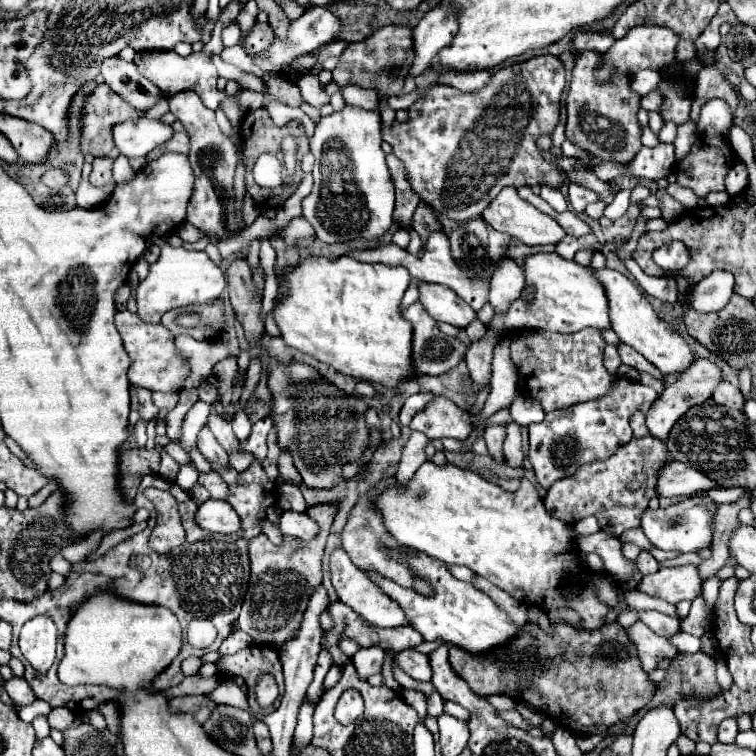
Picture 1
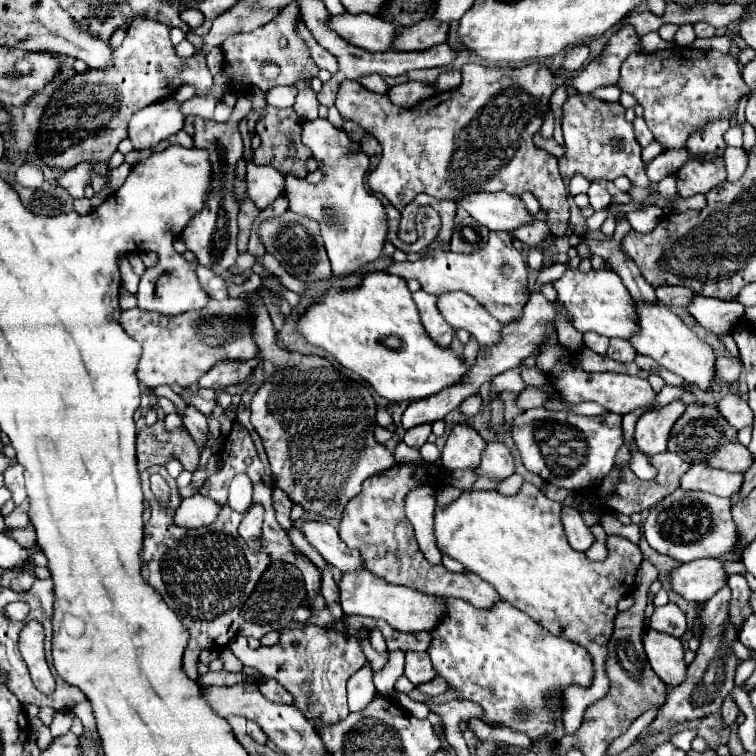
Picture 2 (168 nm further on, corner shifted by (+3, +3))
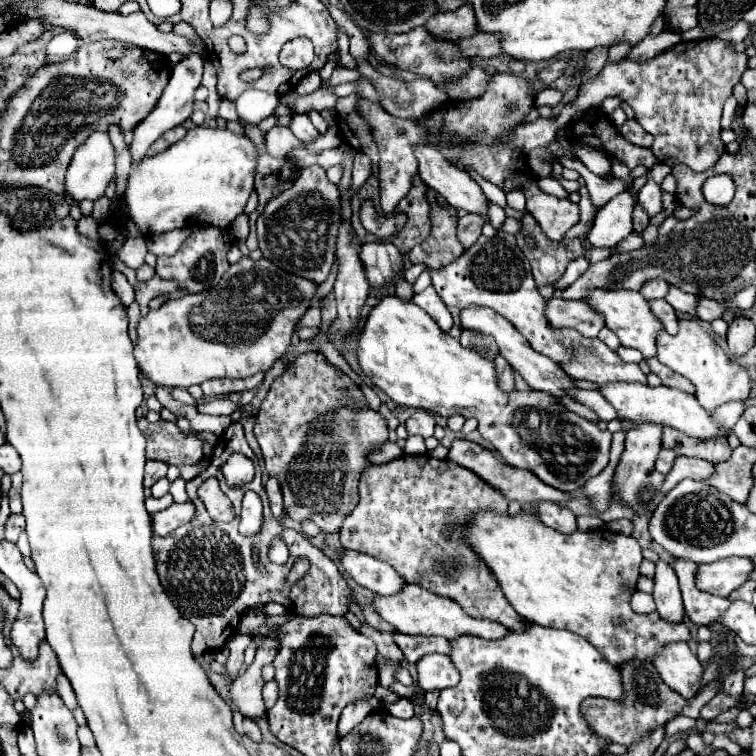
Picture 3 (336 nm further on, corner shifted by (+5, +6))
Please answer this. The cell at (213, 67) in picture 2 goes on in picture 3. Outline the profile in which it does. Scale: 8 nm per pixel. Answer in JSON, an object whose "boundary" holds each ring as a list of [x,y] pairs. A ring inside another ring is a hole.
{"boundary":[[[189,54],[189,56],[183,56],[183,60],[179,64],[175,64],[171,68],[171,78],[169,78],[169,84],[167,88],[163,90],[161,98],[157,100],[155,108],[149,112],[149,116],[145,116],[145,120],[141,120],[135,128],[133,128],[133,142],[129,146],[131,150],[131,156],[133,156],[133,162],[141,160],[149,146],[159,138],[163,136],[165,132],[173,130],[175,126],[181,126],[193,112],[193,92],[195,88],[201,84],[201,74],[203,74],[203,64],[205,64],[205,58],[199,56],[199,54]]]}

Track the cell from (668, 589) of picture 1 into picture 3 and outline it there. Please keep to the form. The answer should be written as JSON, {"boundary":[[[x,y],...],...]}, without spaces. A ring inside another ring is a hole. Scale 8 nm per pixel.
{"boundary":[[[723,558],[711,564],[699,564],[695,584],[703,592],[715,596],[729,596],[747,580],[747,574],[753,568],[755,566],[749,558]]]}

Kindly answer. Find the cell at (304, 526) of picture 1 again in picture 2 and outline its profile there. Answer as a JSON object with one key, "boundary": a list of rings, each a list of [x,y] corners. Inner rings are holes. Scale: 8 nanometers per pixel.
{"boundary":[[[305,521],[301,531],[307,537],[307,541],[323,555],[323,559],[331,563],[333,567],[337,567],[339,571],[355,573],[355,571],[365,569],[365,561],[359,555],[359,551],[349,549],[341,541],[333,525],[323,523],[323,521]]]}

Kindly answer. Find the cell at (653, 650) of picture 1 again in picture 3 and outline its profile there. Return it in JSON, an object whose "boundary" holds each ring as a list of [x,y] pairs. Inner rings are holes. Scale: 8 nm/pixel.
{"boundary":[[[673,642],[661,648],[653,660],[661,680],[681,694],[683,698],[691,700],[697,694],[699,680],[703,674],[703,664],[695,658],[685,642]]]}

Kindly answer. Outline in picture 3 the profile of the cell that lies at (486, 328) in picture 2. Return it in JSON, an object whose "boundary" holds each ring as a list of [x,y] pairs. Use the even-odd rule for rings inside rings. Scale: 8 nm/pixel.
{"boundary":[[[469,306],[469,308],[463,308],[461,310],[461,328],[463,330],[473,330],[473,332],[481,332],[485,336],[493,336],[497,346],[499,346],[499,352],[501,356],[525,378],[525,382],[533,388],[533,390],[541,390],[541,392],[547,392],[555,398],[561,398],[565,396],[565,390],[573,388],[571,384],[571,378],[563,372],[563,368],[559,364],[555,364],[551,358],[535,352],[529,342],[513,328],[513,324],[509,324],[503,316],[499,316],[497,312],[489,310],[489,308],[477,308],[477,306]]]}

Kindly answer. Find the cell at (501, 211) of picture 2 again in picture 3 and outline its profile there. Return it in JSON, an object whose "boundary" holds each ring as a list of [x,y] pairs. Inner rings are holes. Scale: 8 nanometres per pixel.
{"boundary":[[[419,144],[419,146],[415,148],[415,152],[417,152],[415,156],[417,156],[417,162],[419,162],[419,174],[421,174],[421,180],[423,180],[429,188],[433,188],[433,190],[437,190],[441,196],[445,196],[445,200],[447,200],[451,206],[461,208],[461,210],[465,210],[465,212],[479,214],[479,216],[485,220],[482,234],[487,236],[487,238],[493,238],[493,234],[497,234],[497,230],[495,230],[495,228],[491,226],[491,222],[489,222],[489,204],[491,204],[491,202],[489,202],[489,198],[483,194],[481,186],[479,186],[465,170],[455,168],[451,162],[445,160],[445,156],[443,156],[441,152],[433,150],[431,146]]]}

